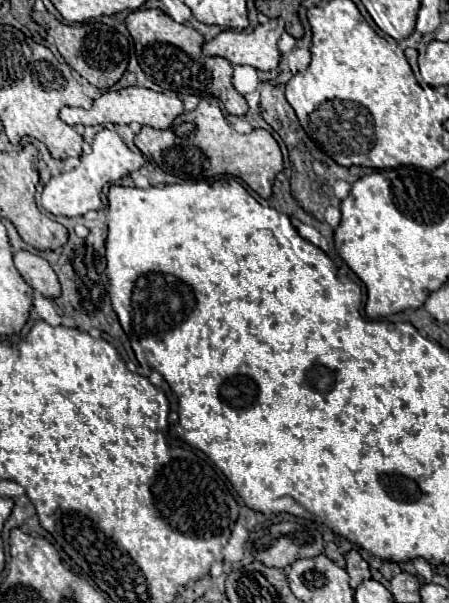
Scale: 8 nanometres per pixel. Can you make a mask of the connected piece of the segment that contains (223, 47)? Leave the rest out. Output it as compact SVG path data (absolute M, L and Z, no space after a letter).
M281 18L259 24L251 34L223 30L211 42L205 42L203 54L221 56L233 66L249 64L255 70L277 70L281 58L277 50L277 40L283 30L285 24Z

